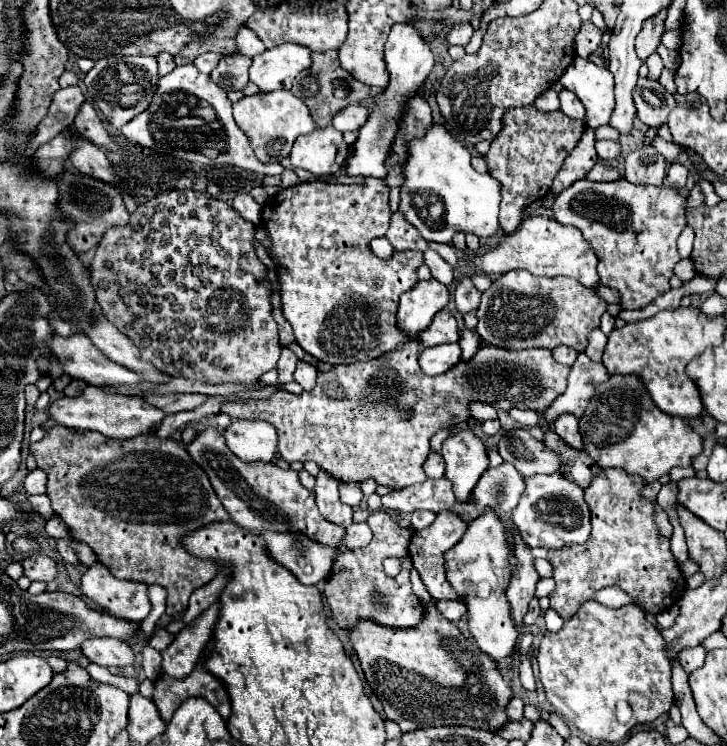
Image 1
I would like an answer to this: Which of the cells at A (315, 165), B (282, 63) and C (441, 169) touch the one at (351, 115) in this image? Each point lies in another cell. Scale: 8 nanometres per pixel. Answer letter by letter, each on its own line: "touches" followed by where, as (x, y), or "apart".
A: touches (336, 129)
B: apart
C: apart

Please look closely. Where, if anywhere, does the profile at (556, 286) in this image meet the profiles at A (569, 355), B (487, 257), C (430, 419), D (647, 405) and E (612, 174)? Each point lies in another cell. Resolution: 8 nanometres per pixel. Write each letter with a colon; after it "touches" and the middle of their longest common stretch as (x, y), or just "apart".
A: touches (566, 346)
B: touches (546, 276)
C: touches (519, 350)
D: apart
E: apart

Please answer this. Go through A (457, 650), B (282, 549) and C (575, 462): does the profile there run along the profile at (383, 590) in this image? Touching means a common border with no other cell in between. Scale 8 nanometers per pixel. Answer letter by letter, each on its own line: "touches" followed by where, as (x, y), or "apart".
A: touches (389, 626)
B: touches (332, 564)
C: apart

